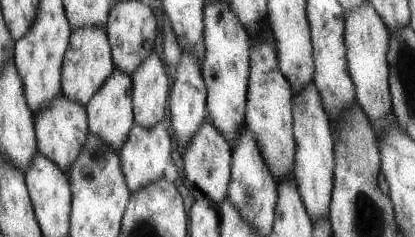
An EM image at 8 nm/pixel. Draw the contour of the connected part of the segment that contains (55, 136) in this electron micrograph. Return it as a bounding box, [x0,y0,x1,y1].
[33,93,88,173]

